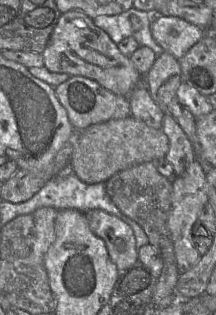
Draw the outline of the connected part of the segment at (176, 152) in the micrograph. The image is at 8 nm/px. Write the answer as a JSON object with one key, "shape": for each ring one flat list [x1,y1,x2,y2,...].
{"shape":[[164,113,162,128,169,139,169,150,165,159,174,167,175,176,181,175,197,158,195,149,182,127,169,114]]}

